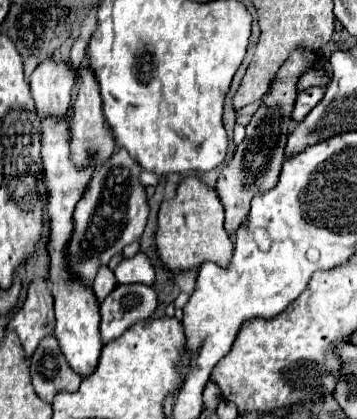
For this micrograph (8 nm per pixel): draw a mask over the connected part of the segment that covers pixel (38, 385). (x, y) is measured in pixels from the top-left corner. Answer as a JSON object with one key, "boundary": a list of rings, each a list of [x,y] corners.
{"boundary":[[[53,335],[45,337],[33,357],[29,359],[31,367],[31,383],[35,387],[35,393],[51,403],[53,395],[67,391],[75,393],[79,389],[79,375],[67,365],[57,339]]]}

